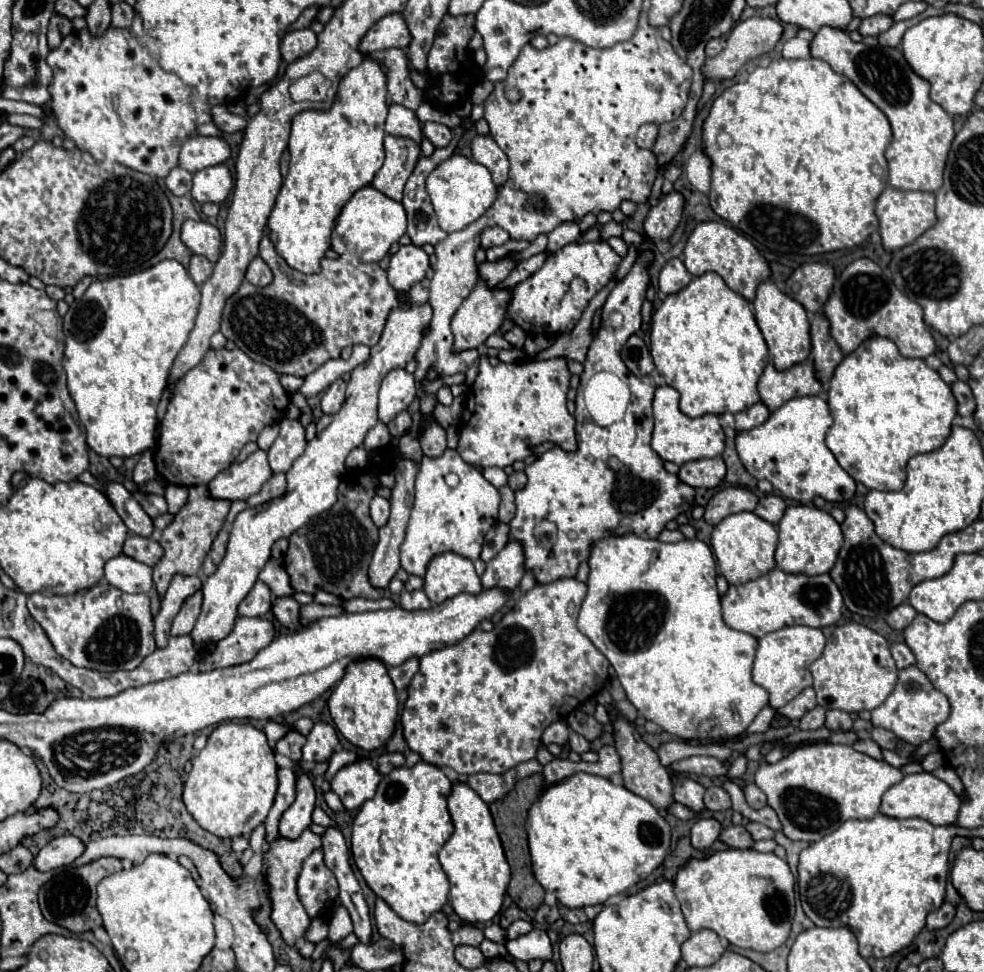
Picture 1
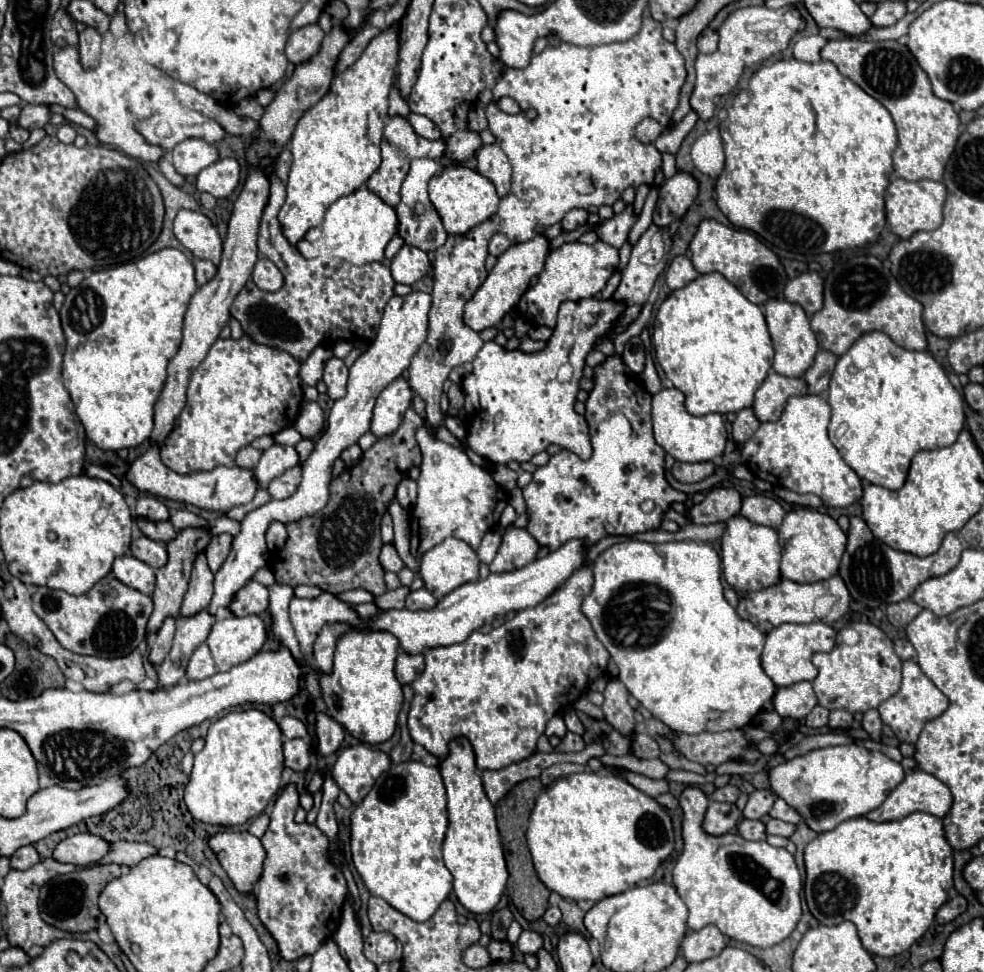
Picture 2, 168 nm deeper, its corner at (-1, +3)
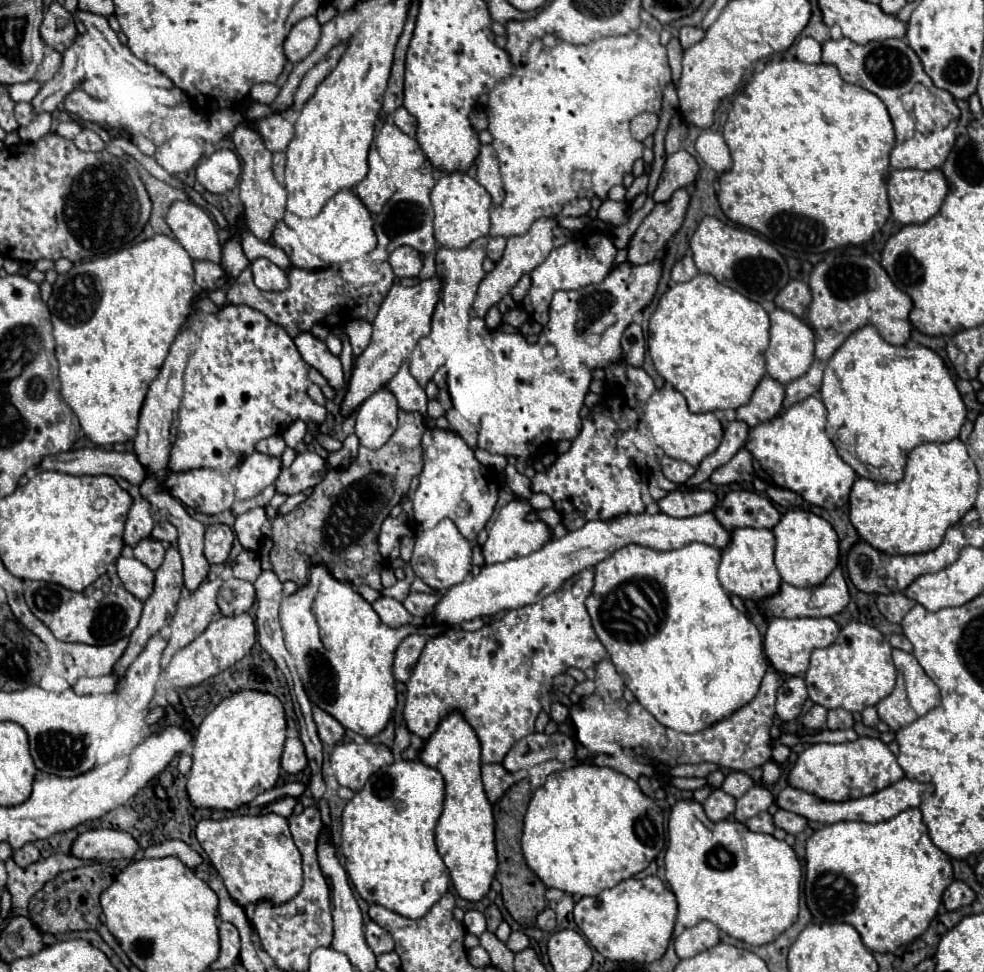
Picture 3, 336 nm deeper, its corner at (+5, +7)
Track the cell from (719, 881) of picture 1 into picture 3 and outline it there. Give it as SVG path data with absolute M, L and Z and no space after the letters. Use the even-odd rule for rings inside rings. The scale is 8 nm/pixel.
M681 800L673 806L667 830L669 846L664 857L665 881L677 898L677 920L683 926L689 928L701 920L709 920L737 940L743 940L751 946L763 946L773 942L797 920L801 892L799 886L803 874L795 850L785 840L777 840L771 834L753 832L741 822L719 820L715 824L705 816L703 806L693 800Z

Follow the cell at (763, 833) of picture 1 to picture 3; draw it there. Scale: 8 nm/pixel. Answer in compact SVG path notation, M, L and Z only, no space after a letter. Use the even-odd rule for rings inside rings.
M779 810L773 816L773 820L775 820L775 826L783 828L787 834L799 834L807 826L807 820L803 816L787 812L787 810Z

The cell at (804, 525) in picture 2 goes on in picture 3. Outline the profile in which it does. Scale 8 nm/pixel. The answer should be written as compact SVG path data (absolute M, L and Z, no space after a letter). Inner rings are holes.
M789 510L781 516L779 524L773 528L775 532L775 566L783 578L783 582L797 588L811 588L821 584L839 562L839 540L833 526L805 510Z

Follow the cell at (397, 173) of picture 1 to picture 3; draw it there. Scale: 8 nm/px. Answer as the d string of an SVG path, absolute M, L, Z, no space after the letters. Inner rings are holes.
M371 146L369 150L369 172L367 176L355 186L355 194L359 196L359 200L367 206L367 210L371 214L379 214L381 208L385 206L385 202L393 196L395 186L391 182L391 174L387 164L381 160L379 152L375 146Z

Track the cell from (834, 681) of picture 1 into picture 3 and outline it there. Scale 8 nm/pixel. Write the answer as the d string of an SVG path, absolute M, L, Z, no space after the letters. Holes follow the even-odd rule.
M851 621L851 624L843 627L833 646L819 648L811 654L811 666L805 672L805 684L809 690L809 698L827 710L845 708L849 712L863 712L867 706L875 706L885 696L889 696L889 692L893 692L895 688L895 666L891 660L891 644L877 628Z

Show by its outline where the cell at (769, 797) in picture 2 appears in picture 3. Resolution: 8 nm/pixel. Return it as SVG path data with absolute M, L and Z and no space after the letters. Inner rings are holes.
M753 786L745 796L737 800L735 818L739 822L747 822L749 818L765 812L773 804L773 794L765 786Z

